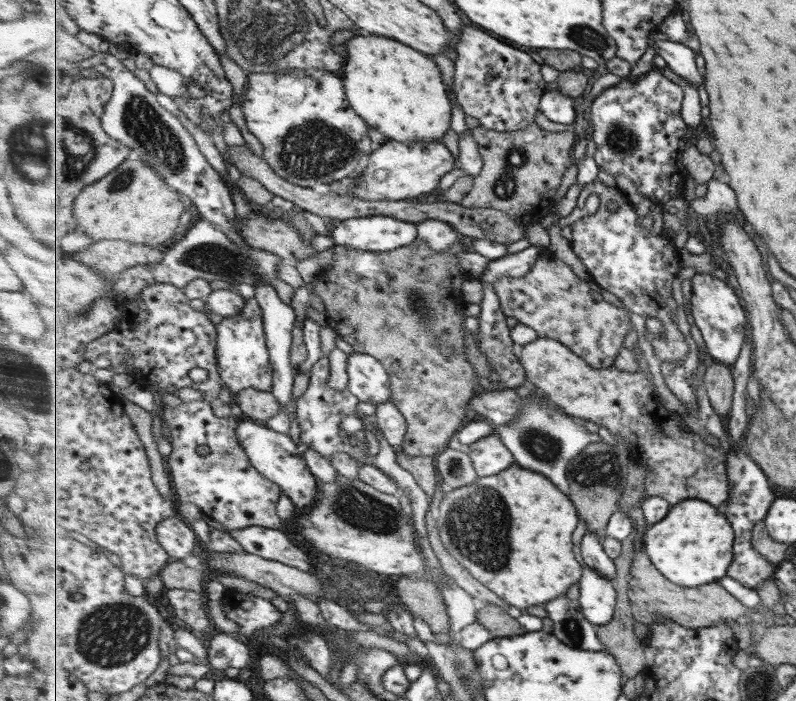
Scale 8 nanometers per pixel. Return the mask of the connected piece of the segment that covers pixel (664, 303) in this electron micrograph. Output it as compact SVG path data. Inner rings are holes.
M596 178L584 187L577 199L578 206L585 206L591 194L598 196L600 204L595 213L581 217L571 224L571 247L574 254L586 267L592 284L598 289L602 288L616 295L628 311L643 317L653 316L664 325L667 330L664 338L644 333L658 360L671 364L685 360L687 354L691 352L691 344L673 317L679 312L679 304L673 298L673 291L675 278L682 269L680 241L673 241L663 237L662 234L650 232L649 220L639 220L637 207L631 204L625 192L621 192L619 188L611 188ZM609 201L617 204L617 210L609 211L607 208Z

